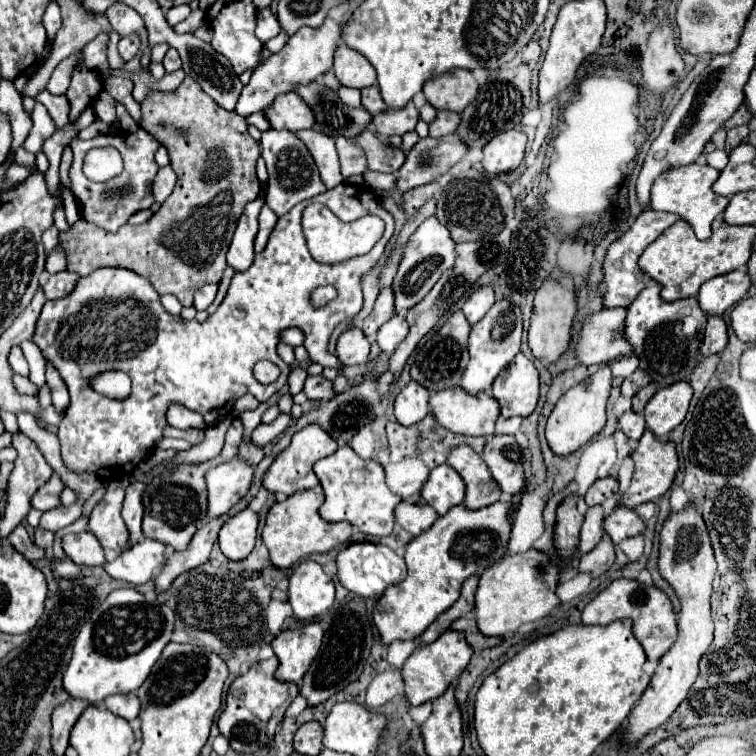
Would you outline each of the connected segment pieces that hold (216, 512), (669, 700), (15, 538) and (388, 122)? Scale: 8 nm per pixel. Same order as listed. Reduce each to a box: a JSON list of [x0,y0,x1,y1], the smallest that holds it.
[[206,458,254,518],[622,506,716,748],[8,524,44,562],[372,102,420,138]]

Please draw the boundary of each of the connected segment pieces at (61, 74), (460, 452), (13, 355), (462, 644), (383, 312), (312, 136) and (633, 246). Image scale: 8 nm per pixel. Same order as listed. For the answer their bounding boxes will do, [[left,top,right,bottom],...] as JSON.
[[48,54,78,94],[448,446,502,510],[8,346,30,378],[402,630,472,706],[362,288,394,336],[298,129,344,188],[602,210,678,308]]

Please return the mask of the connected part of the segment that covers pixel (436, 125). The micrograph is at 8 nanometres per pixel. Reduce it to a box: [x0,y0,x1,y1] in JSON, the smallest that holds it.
[430,110,460,138]

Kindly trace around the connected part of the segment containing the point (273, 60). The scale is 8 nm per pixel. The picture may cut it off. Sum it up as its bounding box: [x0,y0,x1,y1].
[234,18,340,116]

